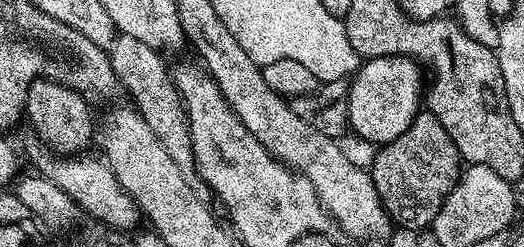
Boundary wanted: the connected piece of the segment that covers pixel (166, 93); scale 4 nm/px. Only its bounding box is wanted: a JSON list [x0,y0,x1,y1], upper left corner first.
[109,35,194,170]

